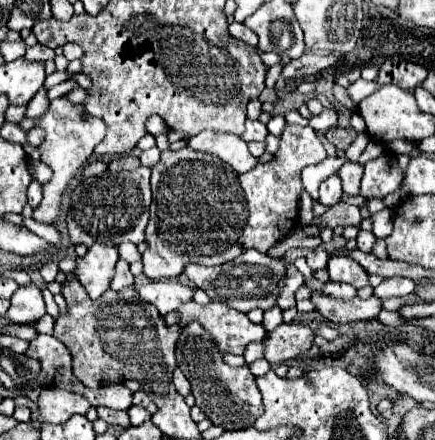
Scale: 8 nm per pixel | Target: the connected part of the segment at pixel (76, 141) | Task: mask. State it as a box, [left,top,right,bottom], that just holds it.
[32,97,106,223]

